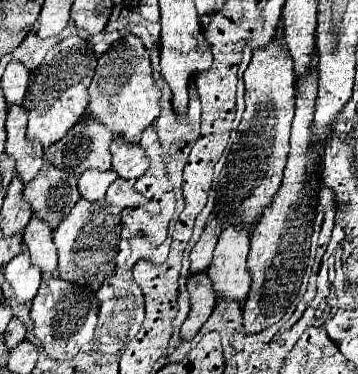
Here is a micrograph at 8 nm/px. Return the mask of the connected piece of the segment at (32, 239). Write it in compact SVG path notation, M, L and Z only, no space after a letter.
M34 213L24 227L24 245L30 251L32 263L36 263L42 273L54 273L56 271L56 245L52 241L52 227L40 219L38 213Z

